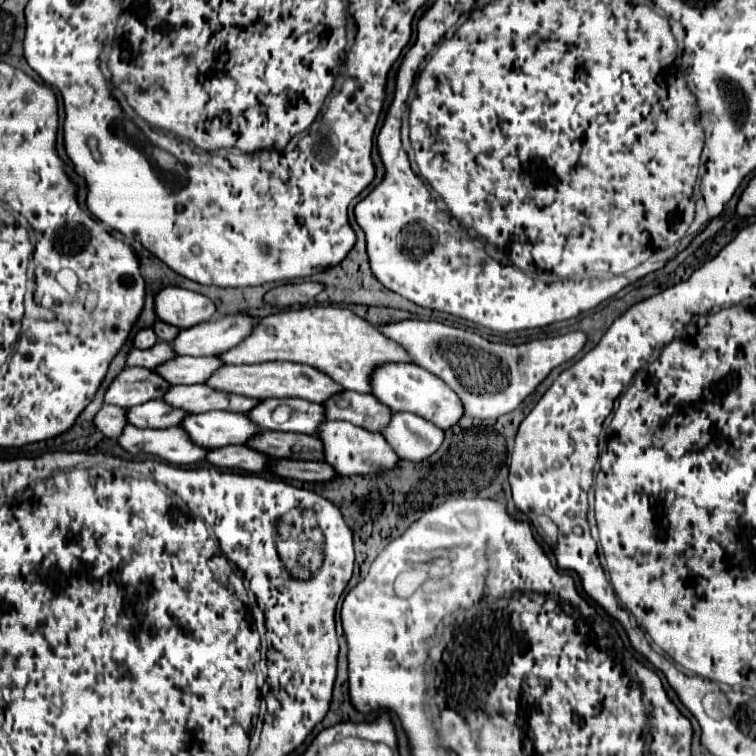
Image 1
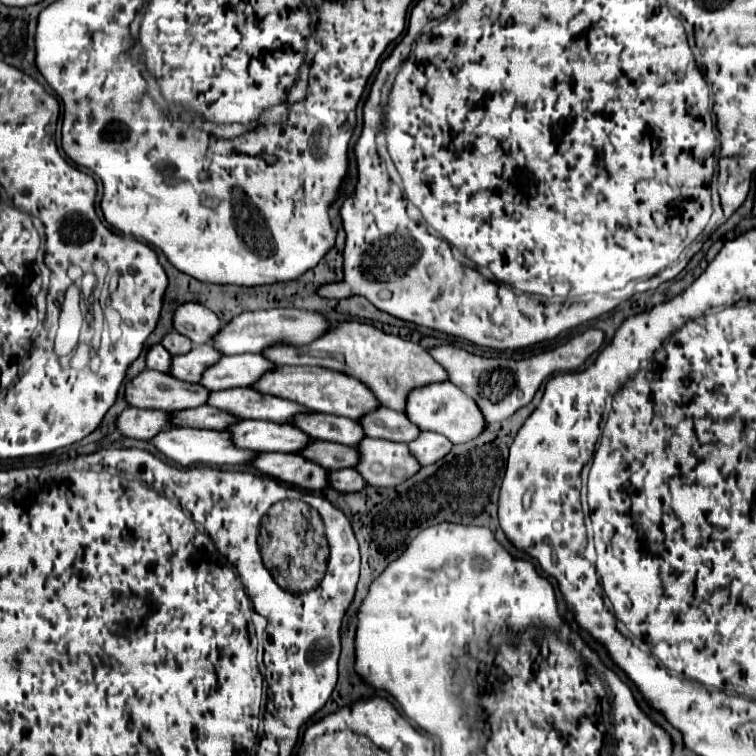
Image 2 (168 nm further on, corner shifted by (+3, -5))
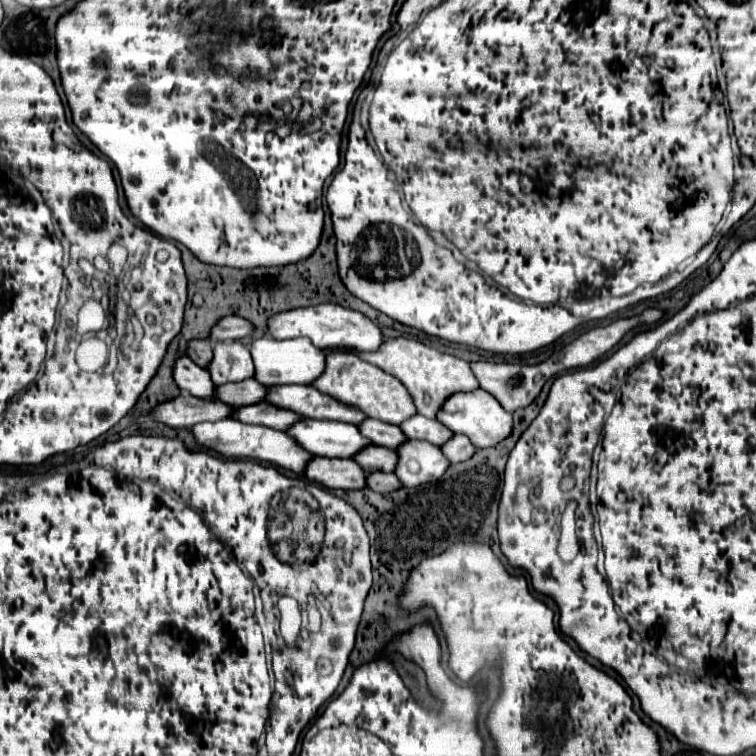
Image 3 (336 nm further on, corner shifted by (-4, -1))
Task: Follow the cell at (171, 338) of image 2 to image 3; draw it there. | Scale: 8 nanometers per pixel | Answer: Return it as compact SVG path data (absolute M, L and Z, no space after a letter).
M193 338L187 346L187 356L199 364L199 366L207 366L207 362L211 360L211 342L207 340L199 340L199 338Z

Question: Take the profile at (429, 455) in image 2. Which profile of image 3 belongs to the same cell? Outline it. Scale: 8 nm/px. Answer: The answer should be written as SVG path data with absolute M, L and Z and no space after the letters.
M455 434L453 438L449 438L443 446L441 446L441 452L447 456L449 462L463 462L467 458L471 458L475 454L475 446L469 442L467 436L463 434Z

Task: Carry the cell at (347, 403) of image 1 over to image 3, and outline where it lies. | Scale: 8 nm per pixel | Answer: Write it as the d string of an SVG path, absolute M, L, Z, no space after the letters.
M411 416L405 422L399 424L401 432L405 434L405 438L417 438L417 440L427 440L431 444L441 446L443 442L447 442L447 438L453 436L451 430L447 430L443 424L439 424L437 420L429 420L425 416Z

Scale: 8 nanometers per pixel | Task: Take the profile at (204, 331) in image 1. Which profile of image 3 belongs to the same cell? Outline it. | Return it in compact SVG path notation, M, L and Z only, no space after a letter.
M317 304L317 306L307 306L307 308L295 308L287 312L277 312L267 318L267 332L275 340L285 340L285 338L309 338L313 346L317 348L357 348L363 352L377 350L379 344L383 342L381 328L375 326L367 316L361 312L343 308L339 304Z

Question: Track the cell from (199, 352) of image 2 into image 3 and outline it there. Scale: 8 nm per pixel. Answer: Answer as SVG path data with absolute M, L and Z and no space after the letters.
M237 340L219 342L213 348L213 360L207 364L207 372L211 374L211 380L215 386L251 378L253 374L251 354Z

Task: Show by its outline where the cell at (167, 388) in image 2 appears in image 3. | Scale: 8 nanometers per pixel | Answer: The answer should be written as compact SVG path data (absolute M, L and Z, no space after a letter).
M253 378L241 382L229 382L223 386L215 386L215 400L221 400L229 406L245 406L251 402L263 402L263 390L267 386L255 382Z

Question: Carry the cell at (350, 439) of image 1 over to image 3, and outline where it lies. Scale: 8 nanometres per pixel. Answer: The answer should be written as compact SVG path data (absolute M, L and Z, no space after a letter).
M405 440L395 452L399 456L395 476L403 486L419 486L437 480L449 466L439 446L423 440Z

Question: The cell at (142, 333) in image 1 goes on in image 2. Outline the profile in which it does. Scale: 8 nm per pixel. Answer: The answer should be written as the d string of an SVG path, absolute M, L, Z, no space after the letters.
M162 344L152 346L152 350L148 352L148 368L158 370L162 374L168 374L170 364L172 364L172 354L168 354L168 350L164 350Z

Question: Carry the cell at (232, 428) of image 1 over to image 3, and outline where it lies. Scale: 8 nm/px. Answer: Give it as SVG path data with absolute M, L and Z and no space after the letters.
M303 418L285 430L301 448L315 456L351 458L369 442L359 434L355 424L325 422Z

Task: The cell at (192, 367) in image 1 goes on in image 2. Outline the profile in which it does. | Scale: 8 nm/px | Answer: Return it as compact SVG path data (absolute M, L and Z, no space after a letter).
M238 354L238 356L224 356L218 364L210 366L200 384L208 390L226 390L236 386L252 386L260 374L272 370L272 362L262 358L262 354Z

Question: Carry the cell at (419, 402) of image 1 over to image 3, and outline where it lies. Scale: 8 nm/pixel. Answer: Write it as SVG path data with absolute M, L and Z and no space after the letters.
M477 388L477 390L471 390L471 392L457 392L457 394L451 394L445 404L441 406L439 414L437 414L437 420L447 426L449 430L453 432L459 432L459 434L465 434L475 448L489 448L489 446L495 446L497 442L501 442L503 438L509 436L511 428L513 428L513 418L509 412L505 412L499 402L487 394L485 390Z

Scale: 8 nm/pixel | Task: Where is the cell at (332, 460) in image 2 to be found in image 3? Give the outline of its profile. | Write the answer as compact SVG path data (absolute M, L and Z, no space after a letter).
M365 446L363 450L359 450L353 456L353 460L365 472L375 472L375 470L393 472L393 468L395 468L395 450L383 448L383 446Z

